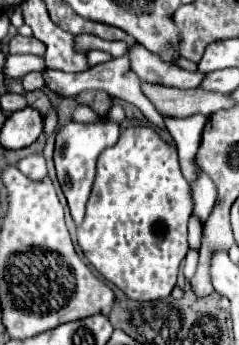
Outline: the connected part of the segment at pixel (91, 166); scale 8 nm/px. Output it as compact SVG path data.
M69 123L57 133L55 155L53 155L57 179L67 197L71 217L77 225L81 225L83 217L85 217L85 205L91 195L97 159L105 149L115 145L117 139L119 139L119 123Z

